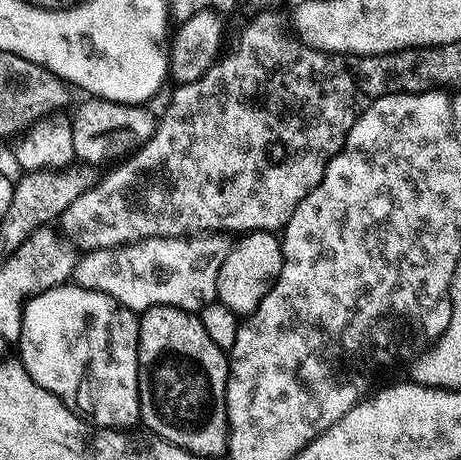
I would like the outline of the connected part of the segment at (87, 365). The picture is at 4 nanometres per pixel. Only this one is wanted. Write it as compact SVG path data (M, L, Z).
M72 283L56 285L36 293L21 311L19 360L39 387L51 391L71 410L102 429L128 430L141 420L141 404L137 395L137 348L139 317L134 310L123 307L103 291L91 291Z

